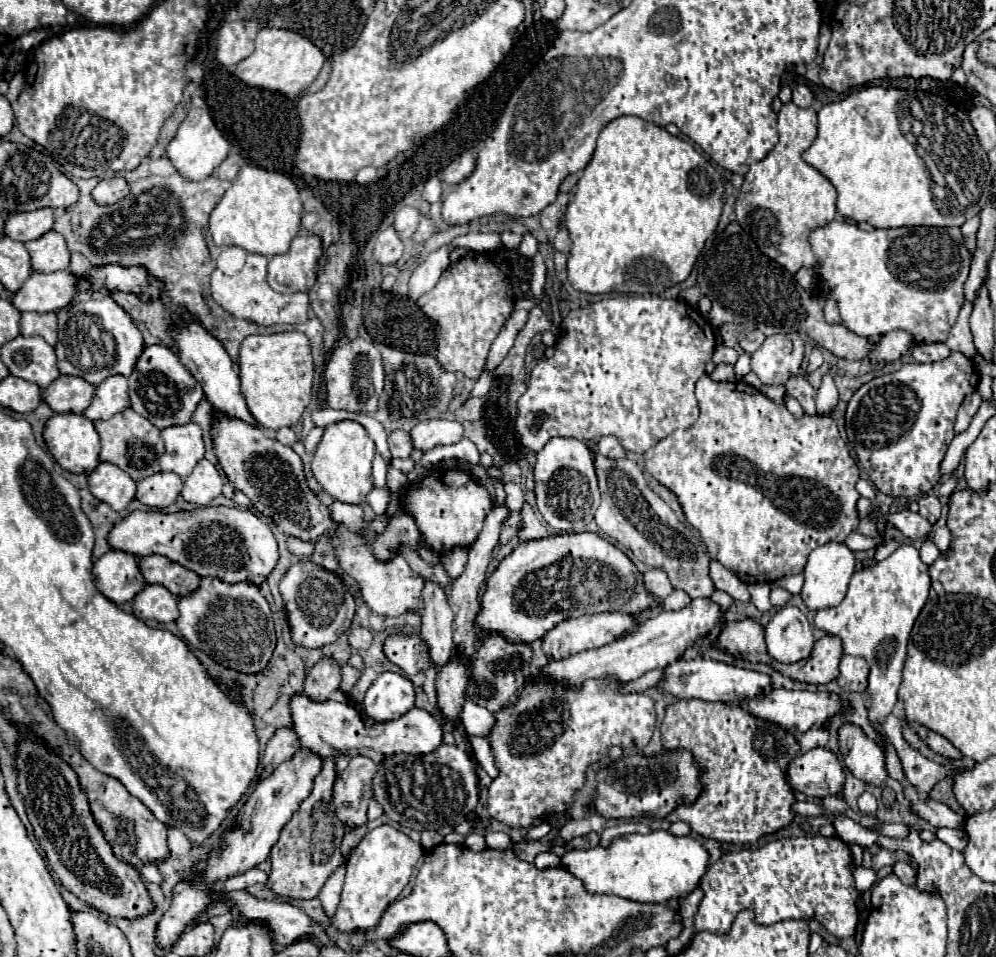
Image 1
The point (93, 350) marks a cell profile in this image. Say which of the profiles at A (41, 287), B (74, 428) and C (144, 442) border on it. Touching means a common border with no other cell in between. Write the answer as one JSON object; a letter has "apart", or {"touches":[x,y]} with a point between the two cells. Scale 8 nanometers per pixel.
{"A":{"touches":[69,301]},"B":"apart","C":"apart"}

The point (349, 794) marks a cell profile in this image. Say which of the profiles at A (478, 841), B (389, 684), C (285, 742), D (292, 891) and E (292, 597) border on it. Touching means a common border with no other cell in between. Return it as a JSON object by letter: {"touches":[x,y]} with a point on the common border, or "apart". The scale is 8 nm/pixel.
{"A":"apart","B":"apart","C":"apart","D":{"touches":[334,804]},"E":"apart"}

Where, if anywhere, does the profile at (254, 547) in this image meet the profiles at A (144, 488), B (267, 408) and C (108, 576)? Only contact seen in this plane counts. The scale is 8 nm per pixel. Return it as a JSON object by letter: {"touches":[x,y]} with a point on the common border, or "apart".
{"A":{"touches":[157,509]},"B":"apart","C":{"touches":[126,551]}}

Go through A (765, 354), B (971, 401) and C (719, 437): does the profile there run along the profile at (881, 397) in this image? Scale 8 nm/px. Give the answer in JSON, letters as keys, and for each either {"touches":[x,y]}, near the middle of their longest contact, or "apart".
{"A":"apart","B":{"touches":[957,411]},"C":{"touches":[854,458]}}

